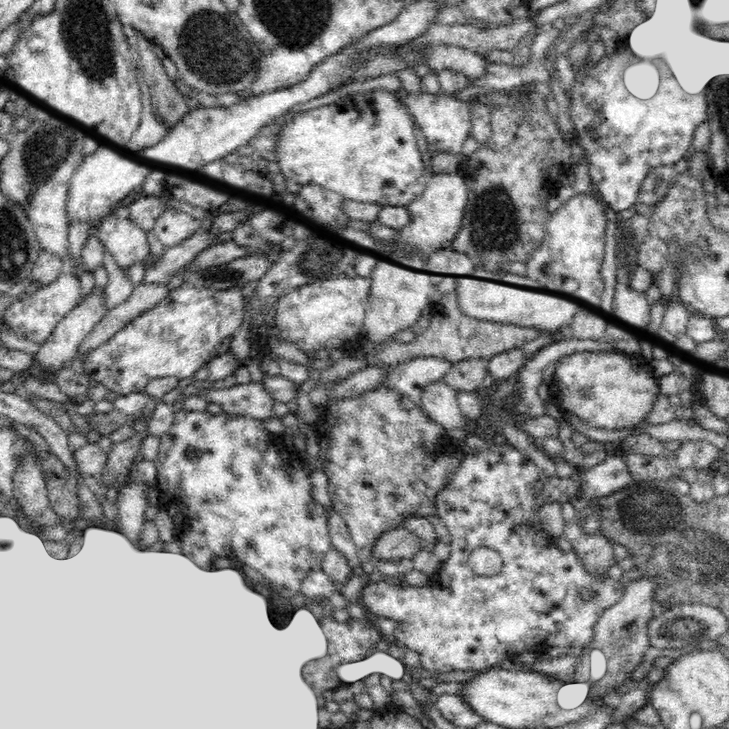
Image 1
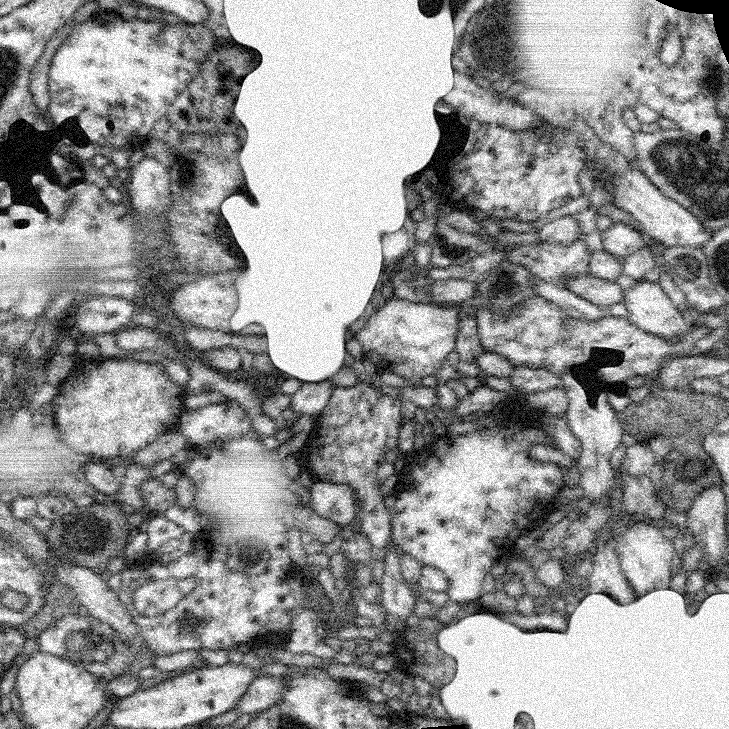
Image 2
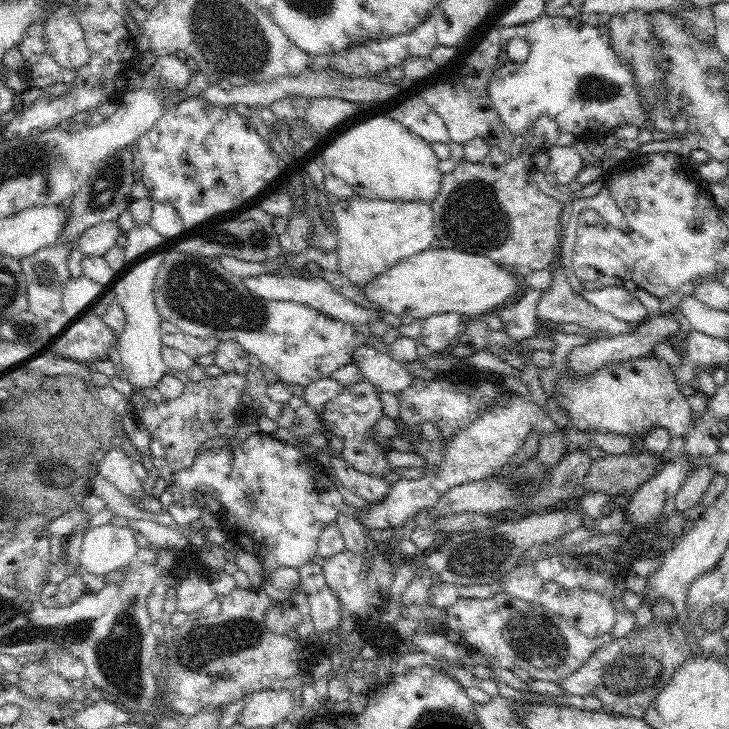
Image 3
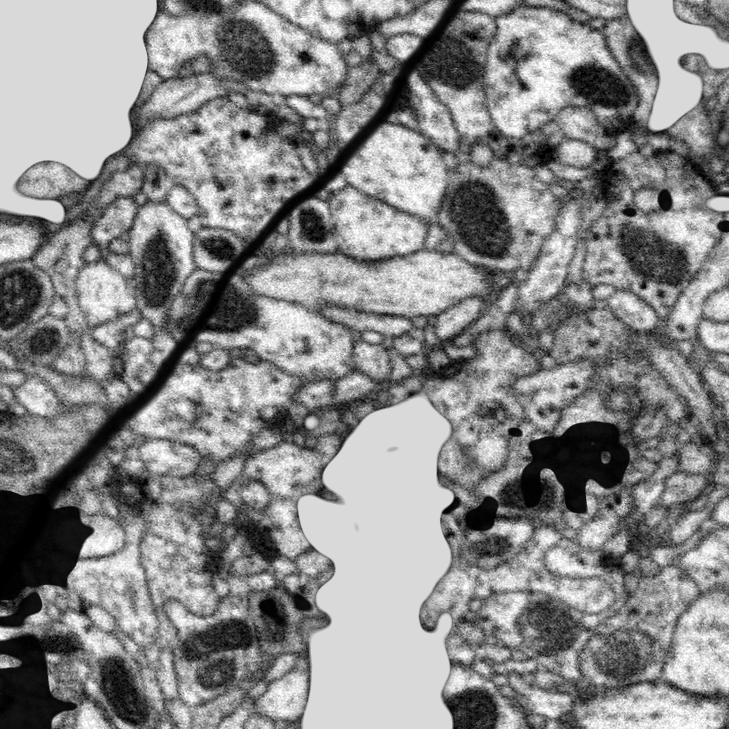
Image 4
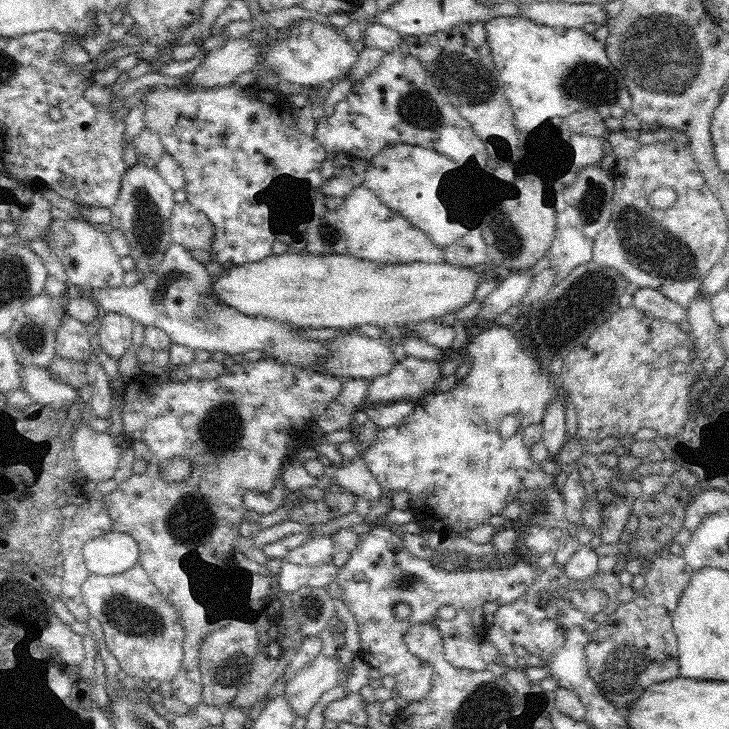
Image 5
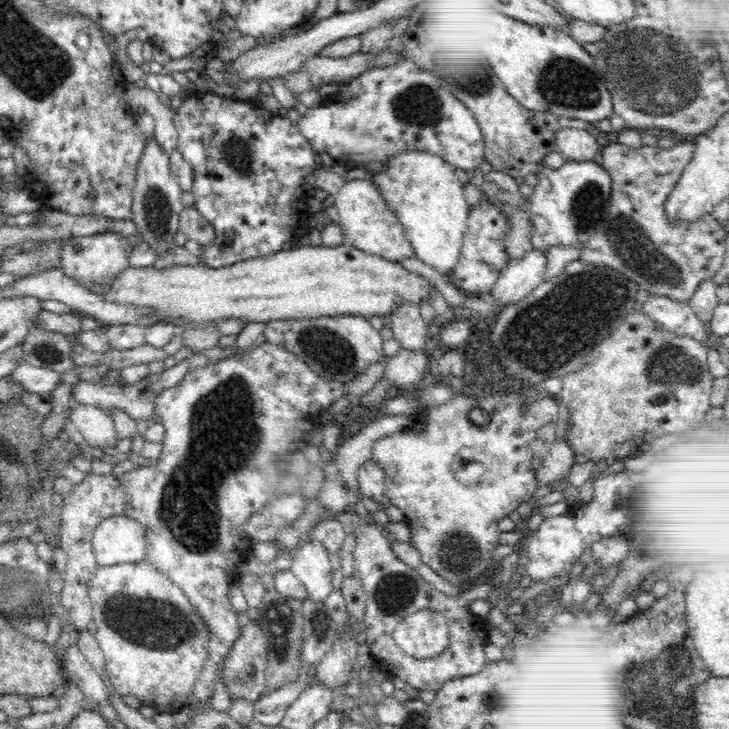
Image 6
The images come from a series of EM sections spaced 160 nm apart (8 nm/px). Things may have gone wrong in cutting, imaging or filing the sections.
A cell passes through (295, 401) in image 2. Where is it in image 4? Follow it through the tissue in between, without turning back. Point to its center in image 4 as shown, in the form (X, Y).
(372, 360)

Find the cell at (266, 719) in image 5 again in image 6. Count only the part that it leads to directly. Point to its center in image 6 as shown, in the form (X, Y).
(315, 703)

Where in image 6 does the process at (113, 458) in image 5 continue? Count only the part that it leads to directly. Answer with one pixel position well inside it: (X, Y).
(95, 424)

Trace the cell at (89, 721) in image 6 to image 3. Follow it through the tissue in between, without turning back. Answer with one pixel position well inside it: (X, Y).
(99, 715)

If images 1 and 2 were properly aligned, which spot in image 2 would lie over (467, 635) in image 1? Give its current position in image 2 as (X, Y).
(276, 619)

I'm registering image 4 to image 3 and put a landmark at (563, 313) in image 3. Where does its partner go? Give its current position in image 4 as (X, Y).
(562, 320)

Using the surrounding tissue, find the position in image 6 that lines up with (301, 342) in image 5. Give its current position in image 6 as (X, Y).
(310, 332)

